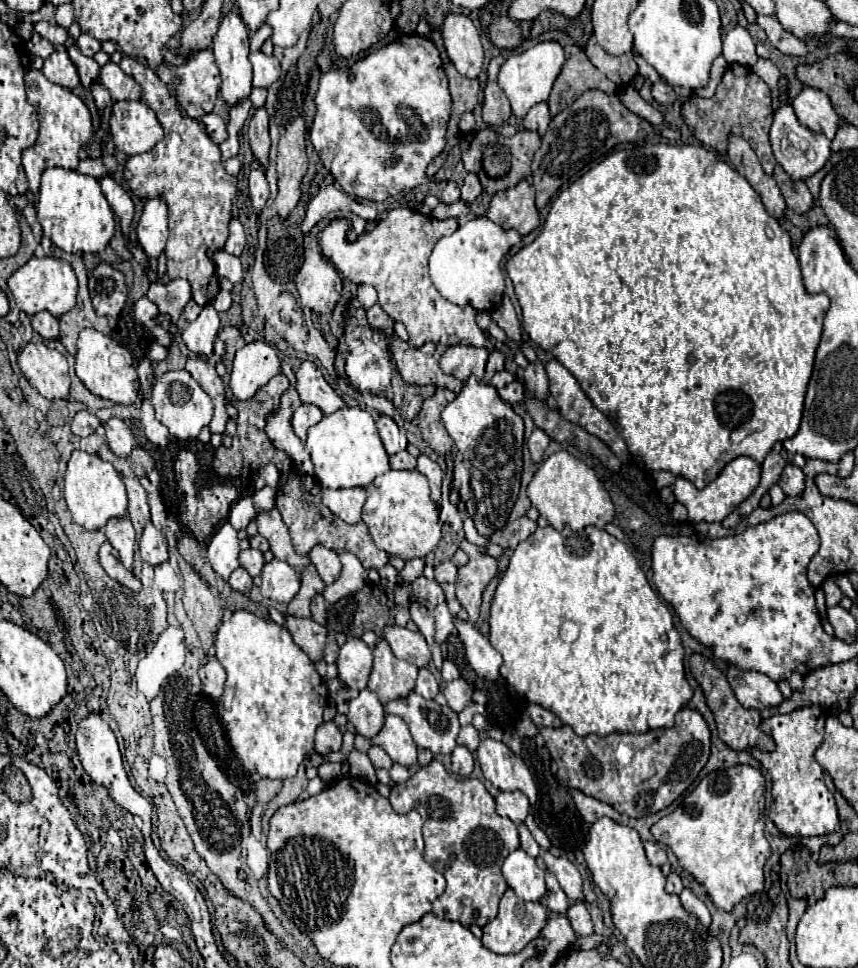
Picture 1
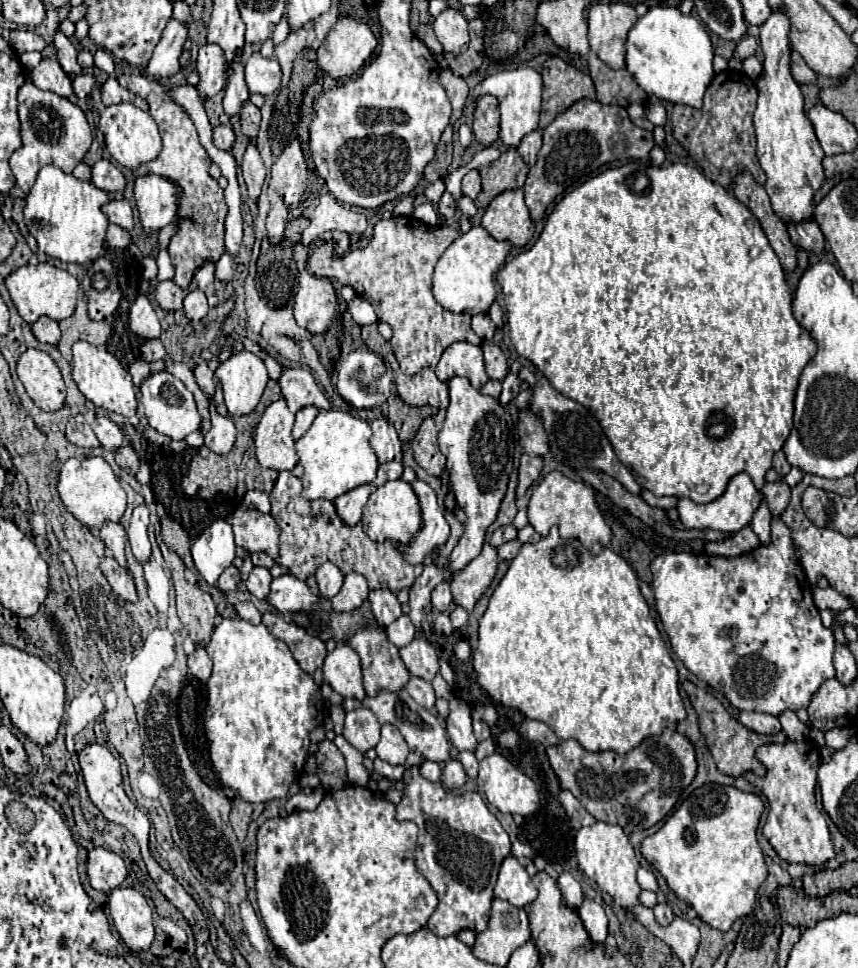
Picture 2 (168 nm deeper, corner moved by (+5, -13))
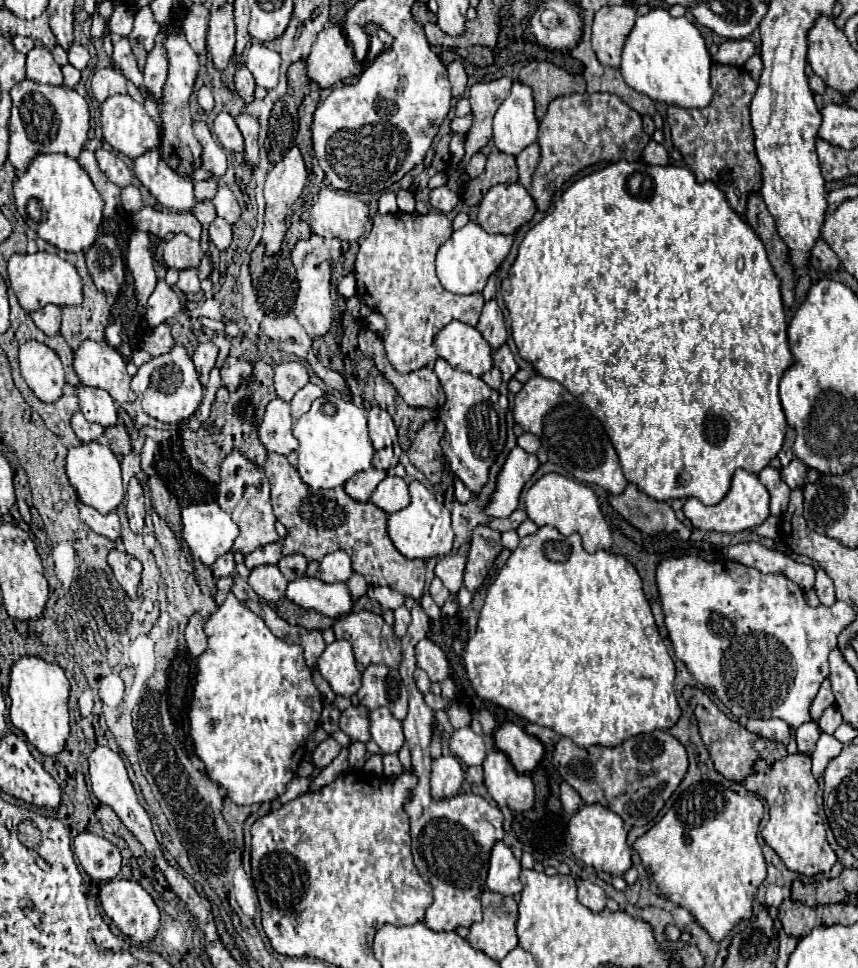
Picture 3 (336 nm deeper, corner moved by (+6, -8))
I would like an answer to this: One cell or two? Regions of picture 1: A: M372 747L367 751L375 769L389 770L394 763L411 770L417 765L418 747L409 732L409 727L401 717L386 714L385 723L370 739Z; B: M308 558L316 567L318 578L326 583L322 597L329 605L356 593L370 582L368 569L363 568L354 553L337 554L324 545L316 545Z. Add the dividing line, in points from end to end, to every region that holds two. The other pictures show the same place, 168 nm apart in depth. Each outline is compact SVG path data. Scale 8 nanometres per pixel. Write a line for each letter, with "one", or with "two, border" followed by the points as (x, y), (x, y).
A: two, border (372, 745), (380, 746), (394, 762)
B: two, border (339, 554), (341, 563), (340, 573), (326, 585)

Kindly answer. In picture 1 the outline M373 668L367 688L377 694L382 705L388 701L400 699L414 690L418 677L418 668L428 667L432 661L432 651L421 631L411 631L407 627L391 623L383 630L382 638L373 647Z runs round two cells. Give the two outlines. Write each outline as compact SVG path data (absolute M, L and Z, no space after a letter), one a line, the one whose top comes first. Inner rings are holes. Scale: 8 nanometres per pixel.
M391 623L383 630L382 638L388 641L398 659L410 661L416 667L428 667L432 661L432 651L421 631L411 631L407 627Z
M380 638L373 647L373 668L367 688L377 694L382 705L400 699L414 690L418 677L418 667L398 659L392 652L388 641Z

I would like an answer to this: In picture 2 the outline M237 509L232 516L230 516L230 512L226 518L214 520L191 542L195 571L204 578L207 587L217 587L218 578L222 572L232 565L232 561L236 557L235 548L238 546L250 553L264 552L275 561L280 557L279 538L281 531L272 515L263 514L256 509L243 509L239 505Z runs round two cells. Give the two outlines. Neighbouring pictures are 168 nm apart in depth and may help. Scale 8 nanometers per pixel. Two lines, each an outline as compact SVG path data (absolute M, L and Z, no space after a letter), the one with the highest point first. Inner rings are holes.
M237 506L236 512L226 516L232 525L236 547L241 546L250 553L264 552L270 558L280 557L280 526L270 514L263 514L256 509L243 509Z
M217 518L191 543L195 571L204 578L207 587L217 587L218 578L236 557L232 525L226 518Z

